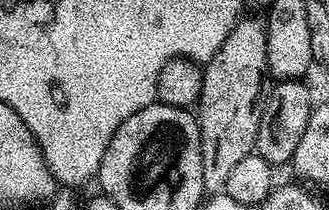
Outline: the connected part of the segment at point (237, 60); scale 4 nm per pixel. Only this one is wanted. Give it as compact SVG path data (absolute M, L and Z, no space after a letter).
M242 17L231 29L227 41L219 45L219 49L204 64L202 73L202 91L195 104L197 124L201 130L201 160L203 161L203 185L206 192L224 192L227 177L235 170L235 165L243 161L243 157L254 154L255 137L259 129L259 104L263 99L261 86L267 80L267 37L265 23L262 20Z

